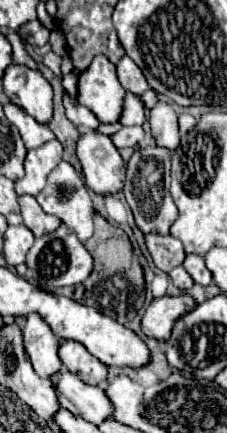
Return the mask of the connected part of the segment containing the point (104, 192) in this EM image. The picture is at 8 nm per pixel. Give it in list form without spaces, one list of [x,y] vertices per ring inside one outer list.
[[[100,132],[82,134],[76,156],[82,164],[84,180],[98,196],[114,196],[124,186],[124,160],[112,140]]]

